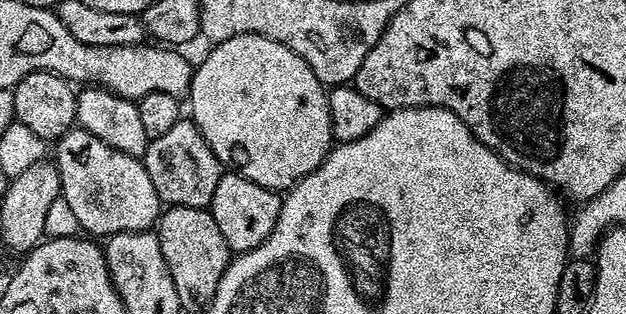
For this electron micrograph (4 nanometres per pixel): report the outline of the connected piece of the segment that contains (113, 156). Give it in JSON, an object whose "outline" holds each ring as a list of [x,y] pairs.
{"outline":[[[79,127],[68,129],[60,140],[55,142],[54,160],[56,170],[60,176],[61,196],[65,199],[77,219],[79,228],[89,236],[107,238],[118,233],[140,233],[151,230],[159,220],[162,212],[162,202],[158,199],[158,193],[150,175],[146,175],[146,167],[143,160],[131,157],[122,151],[114,151],[98,135],[90,135],[90,131]]]}

